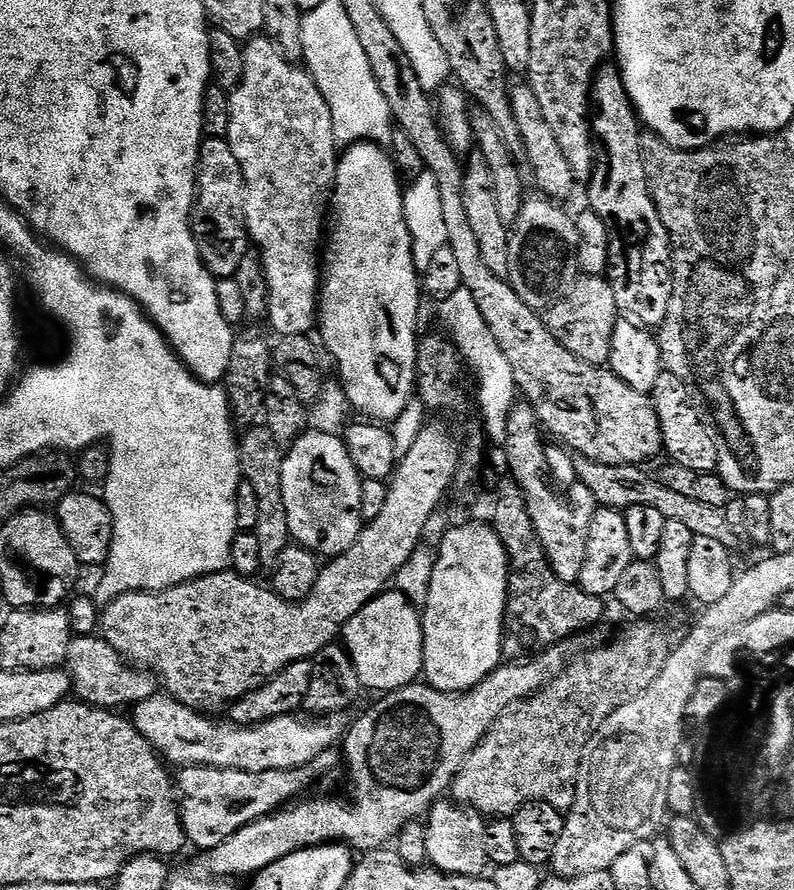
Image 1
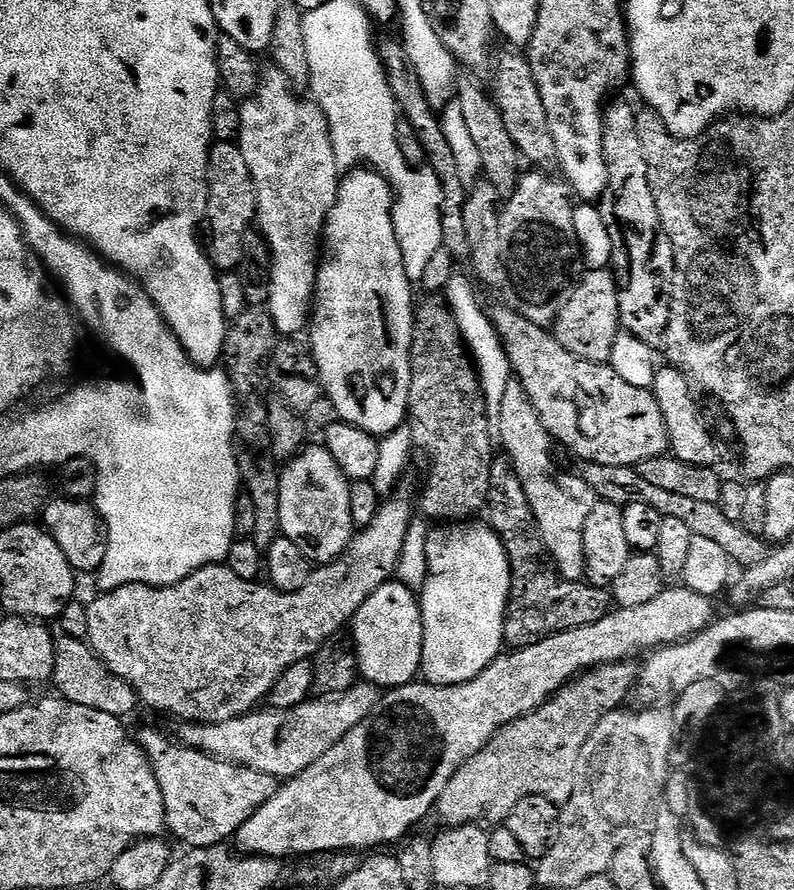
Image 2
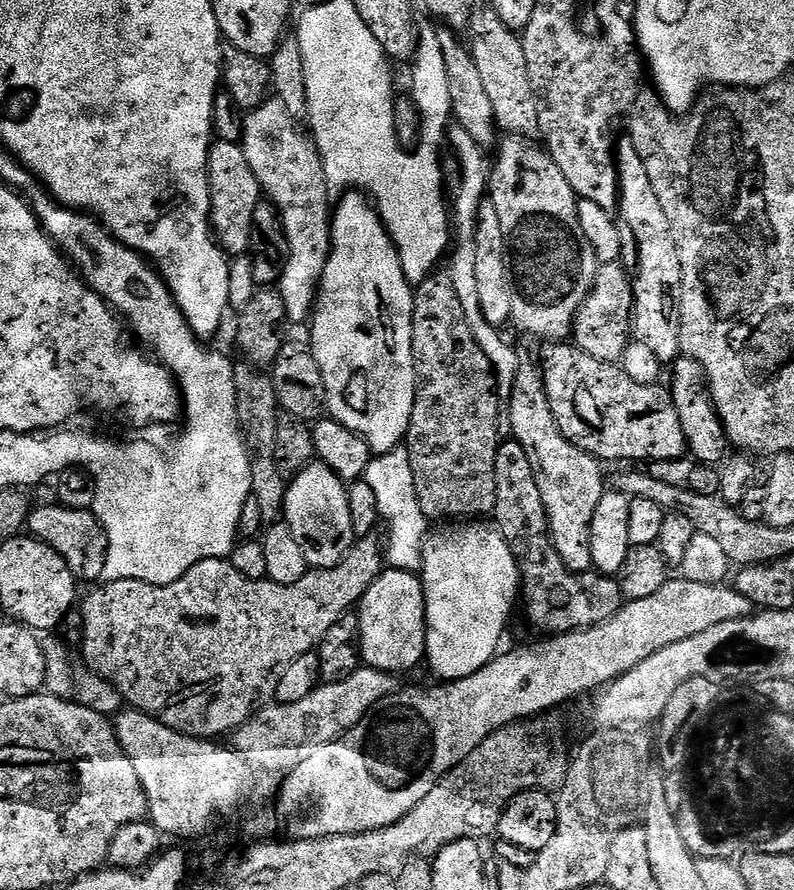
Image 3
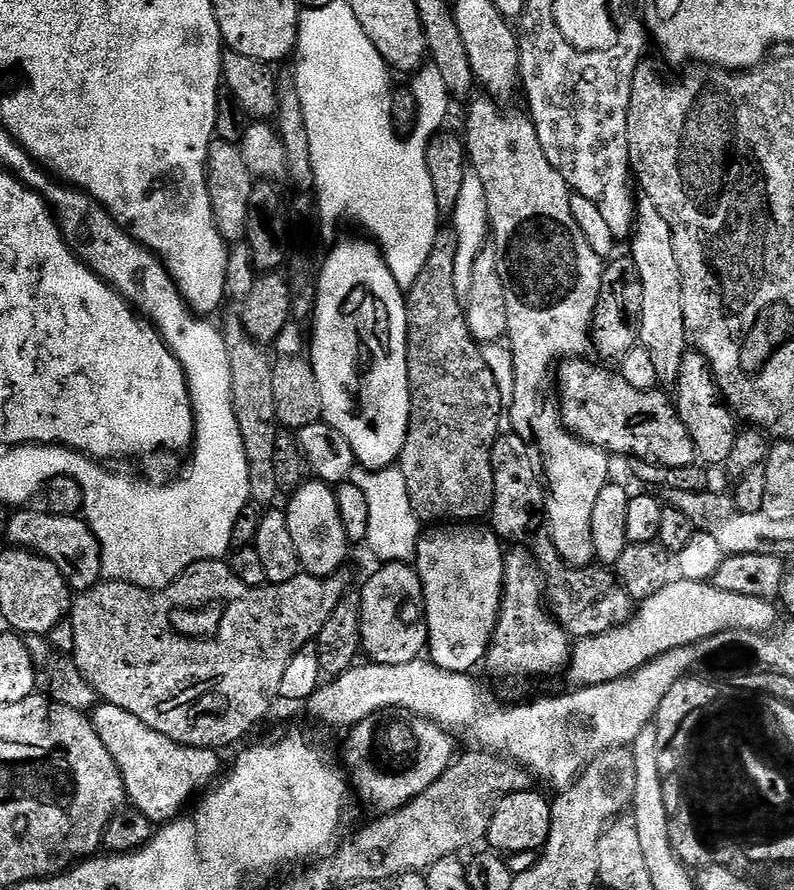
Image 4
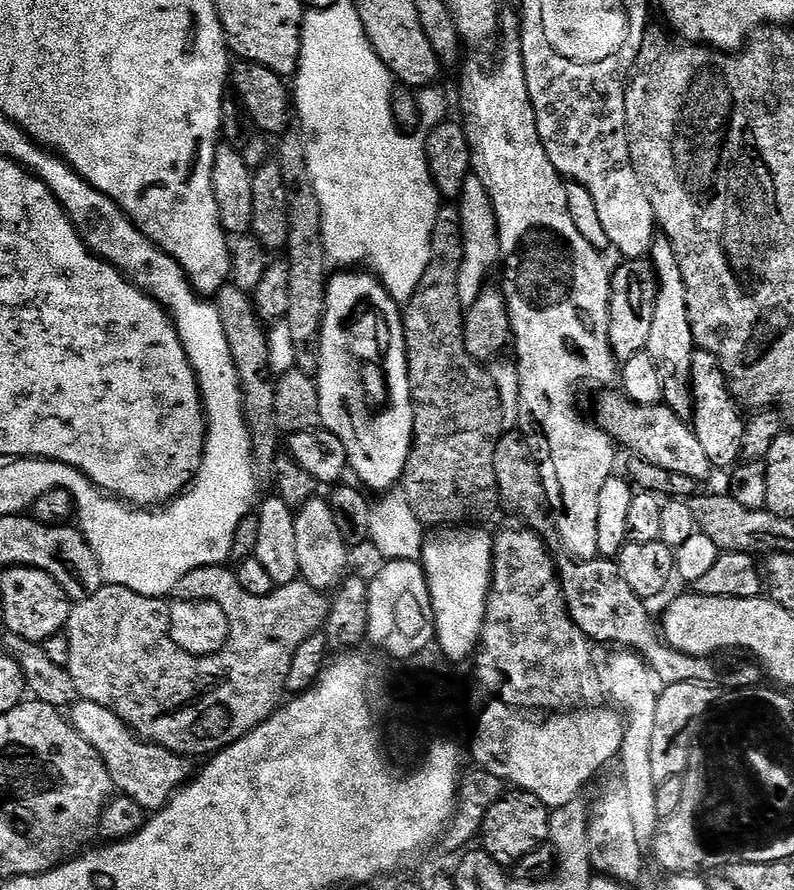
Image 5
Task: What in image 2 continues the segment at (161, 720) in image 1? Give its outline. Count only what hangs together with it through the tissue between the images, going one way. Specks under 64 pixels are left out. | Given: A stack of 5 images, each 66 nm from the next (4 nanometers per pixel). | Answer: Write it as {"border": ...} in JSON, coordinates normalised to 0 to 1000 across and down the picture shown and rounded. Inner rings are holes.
{"border":[[[451,766],[426,782],[389,784],[369,796],[334,794],[278,813],[228,812],[225,835],[276,854],[314,863],[356,879],[380,870],[419,840],[476,793],[481,778],[472,769]]]}

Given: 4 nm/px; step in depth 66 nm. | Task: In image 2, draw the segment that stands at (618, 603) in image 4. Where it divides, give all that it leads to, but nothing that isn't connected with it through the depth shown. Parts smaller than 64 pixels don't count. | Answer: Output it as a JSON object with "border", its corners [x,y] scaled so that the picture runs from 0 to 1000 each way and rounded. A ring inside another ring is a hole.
{"border":[[[635,510],[626,511],[620,519],[613,575],[612,588],[631,606],[645,634],[645,657],[635,703],[635,724],[641,729],[673,726],[673,721],[683,721],[704,710],[743,703],[743,699],[753,699],[772,687],[773,675],[766,661],[714,652],[700,642],[695,624],[675,594],[673,573],[668,571],[668,560],[662,560],[662,551],[657,548],[657,537],[652,537],[645,518]]]}

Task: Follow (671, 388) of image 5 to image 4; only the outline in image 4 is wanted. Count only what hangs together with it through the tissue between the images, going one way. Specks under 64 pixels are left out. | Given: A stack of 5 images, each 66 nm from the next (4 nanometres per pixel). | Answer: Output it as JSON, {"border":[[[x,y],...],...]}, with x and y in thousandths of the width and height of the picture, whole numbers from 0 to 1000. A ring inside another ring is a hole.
{"border":[[[807,219],[801,227],[801,249],[798,260],[793,266],[796,283],[793,291],[801,296],[801,302],[809,317],[809,353],[806,354],[806,380],[805,390],[812,391],[824,406],[824,420],[832,433],[850,433],[851,426],[859,416],[859,402],[868,394],[866,376],[864,375],[864,362],[861,361],[861,345],[859,344],[859,312],[854,290],[849,285],[849,272],[844,254],[829,240],[829,231],[814,219]]]}

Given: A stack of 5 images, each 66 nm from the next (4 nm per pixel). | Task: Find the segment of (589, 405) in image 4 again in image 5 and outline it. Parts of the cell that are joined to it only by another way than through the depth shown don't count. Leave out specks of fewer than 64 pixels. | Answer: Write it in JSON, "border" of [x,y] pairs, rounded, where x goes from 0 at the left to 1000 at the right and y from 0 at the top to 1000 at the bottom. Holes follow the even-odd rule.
{"border":[[[761,438],[754,442],[756,451],[751,454],[749,475],[770,490],[782,504],[792,503],[805,516],[819,519],[834,528],[849,528],[864,537],[885,542],[899,530],[894,515],[889,515],[887,504],[874,488],[868,473],[854,470],[834,452],[830,454],[801,454],[776,438]]]}

